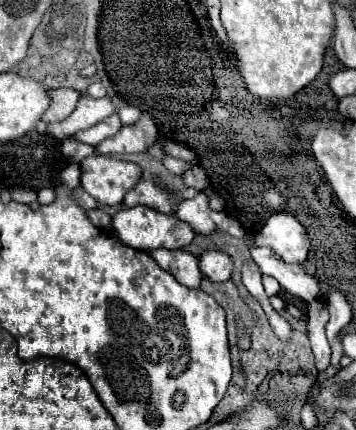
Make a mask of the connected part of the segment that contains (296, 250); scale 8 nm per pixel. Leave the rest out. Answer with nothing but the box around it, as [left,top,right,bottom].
[254,214,310,264]

